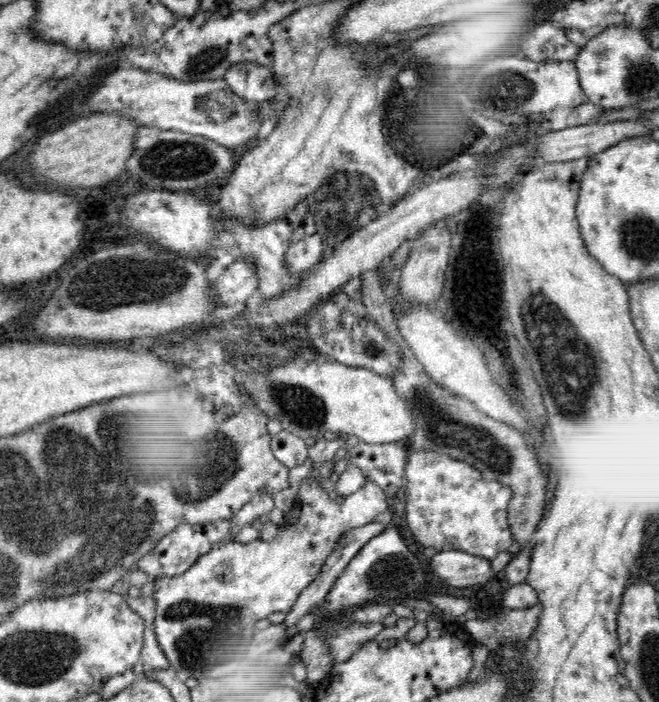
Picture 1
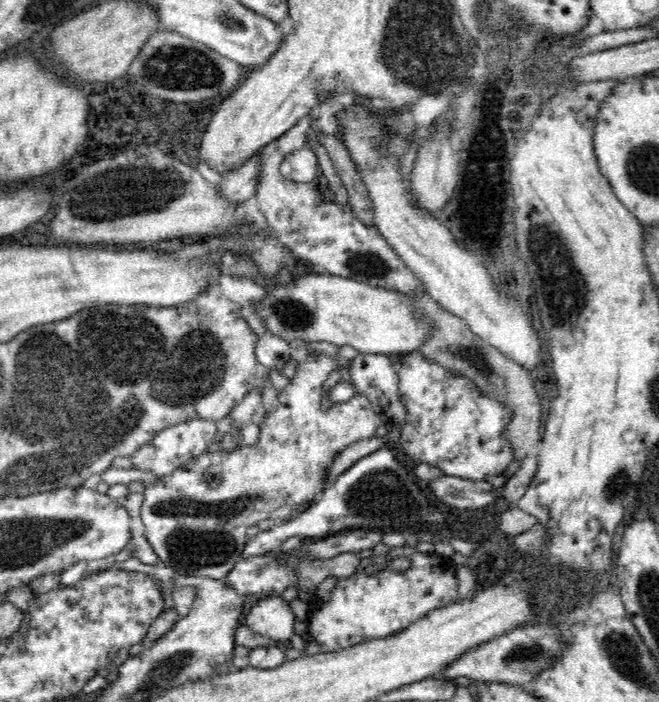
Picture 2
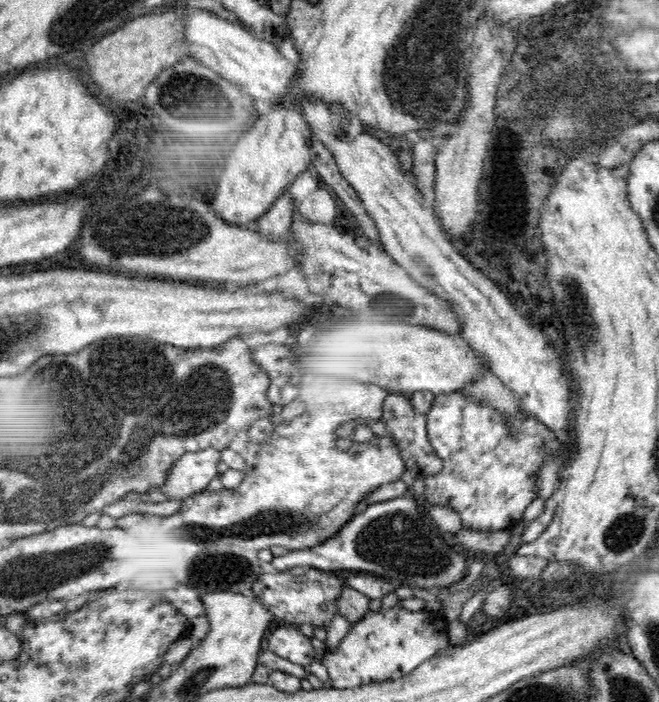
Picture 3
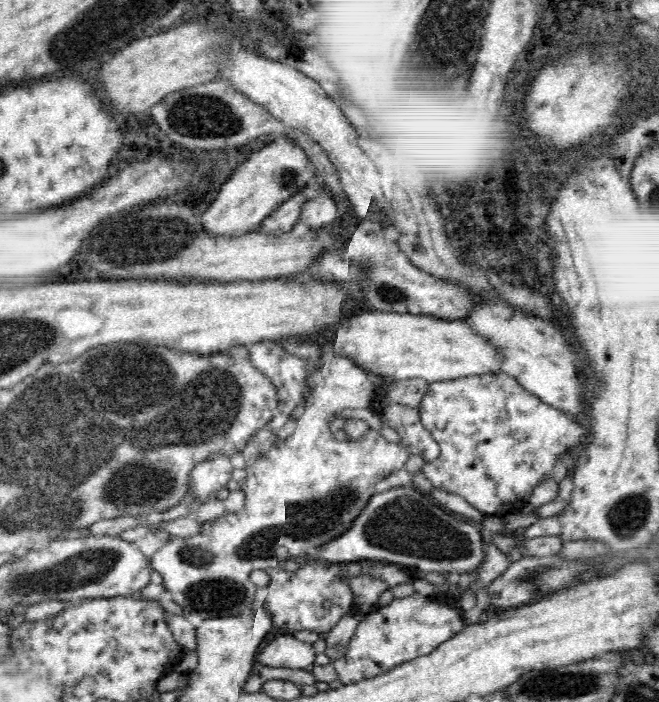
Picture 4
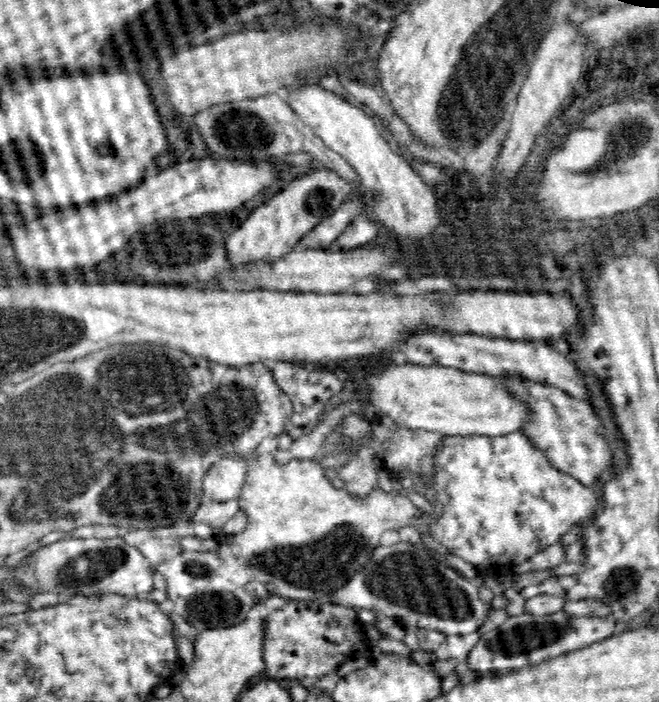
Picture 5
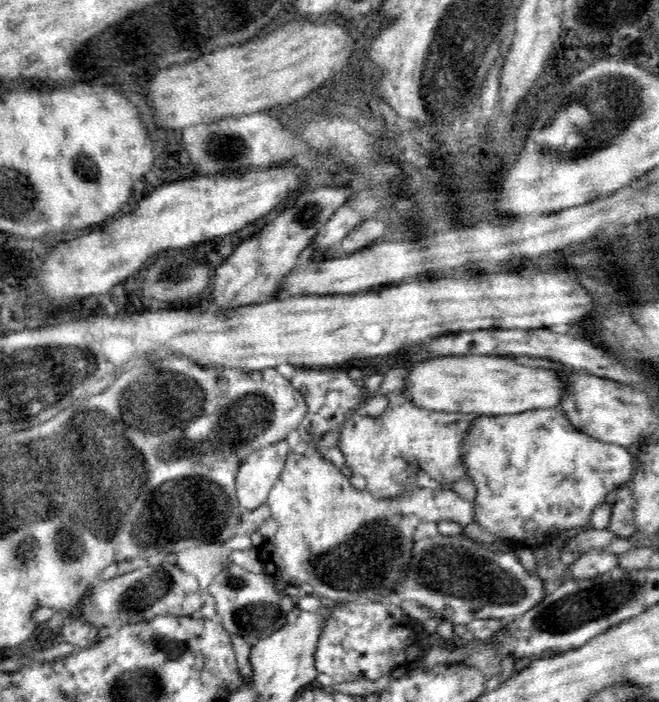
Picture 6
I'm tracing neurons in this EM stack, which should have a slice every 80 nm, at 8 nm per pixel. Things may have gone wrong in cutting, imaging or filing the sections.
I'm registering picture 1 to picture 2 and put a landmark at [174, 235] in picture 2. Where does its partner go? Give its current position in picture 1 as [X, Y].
[188, 325]

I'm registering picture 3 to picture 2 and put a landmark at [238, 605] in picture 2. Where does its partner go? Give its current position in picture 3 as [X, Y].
[258, 623]

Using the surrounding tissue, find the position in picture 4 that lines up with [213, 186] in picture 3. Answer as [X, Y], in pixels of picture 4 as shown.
[211, 195]

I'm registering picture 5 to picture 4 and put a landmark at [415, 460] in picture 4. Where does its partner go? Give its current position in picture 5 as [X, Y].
[415, 513]

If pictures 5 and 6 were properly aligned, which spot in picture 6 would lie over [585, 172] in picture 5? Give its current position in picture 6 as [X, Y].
[570, 152]

